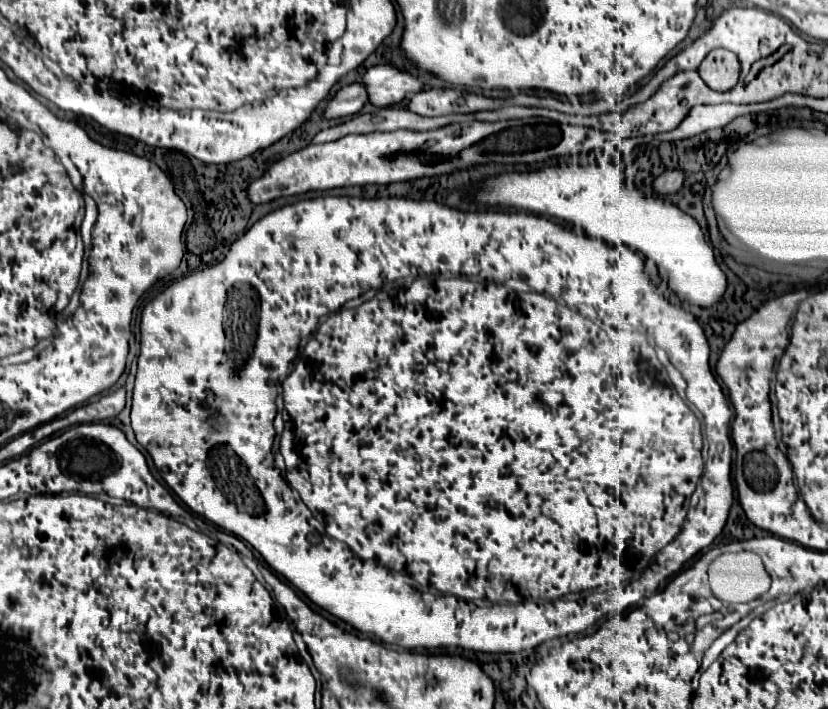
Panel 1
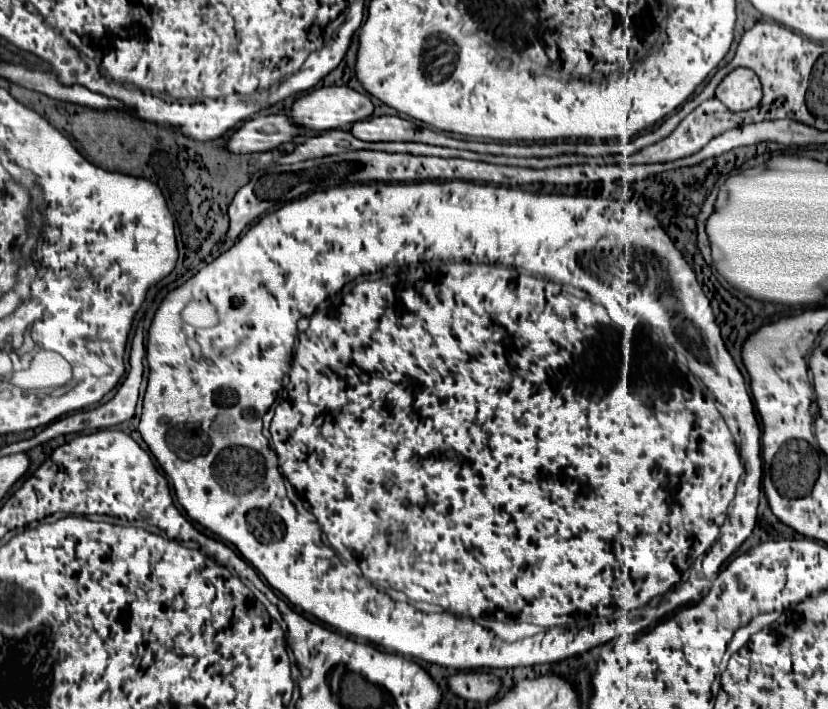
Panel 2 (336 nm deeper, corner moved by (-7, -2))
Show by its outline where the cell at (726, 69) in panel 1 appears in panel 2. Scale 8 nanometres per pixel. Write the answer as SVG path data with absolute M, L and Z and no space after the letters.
M734 69L718 85L716 99L720 99L734 113L754 109L762 101L760 79L750 69Z

